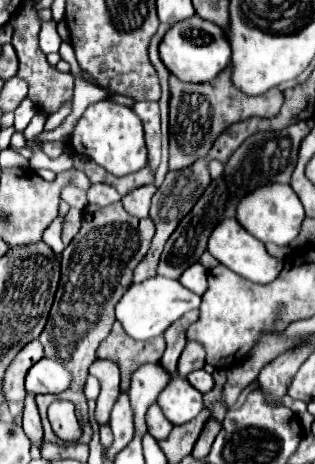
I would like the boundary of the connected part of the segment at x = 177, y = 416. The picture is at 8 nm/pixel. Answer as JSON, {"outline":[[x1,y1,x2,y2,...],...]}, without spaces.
{"outline":[[174,374,160,392,158,406,172,424,186,424,202,412,204,398,186,378]]}

